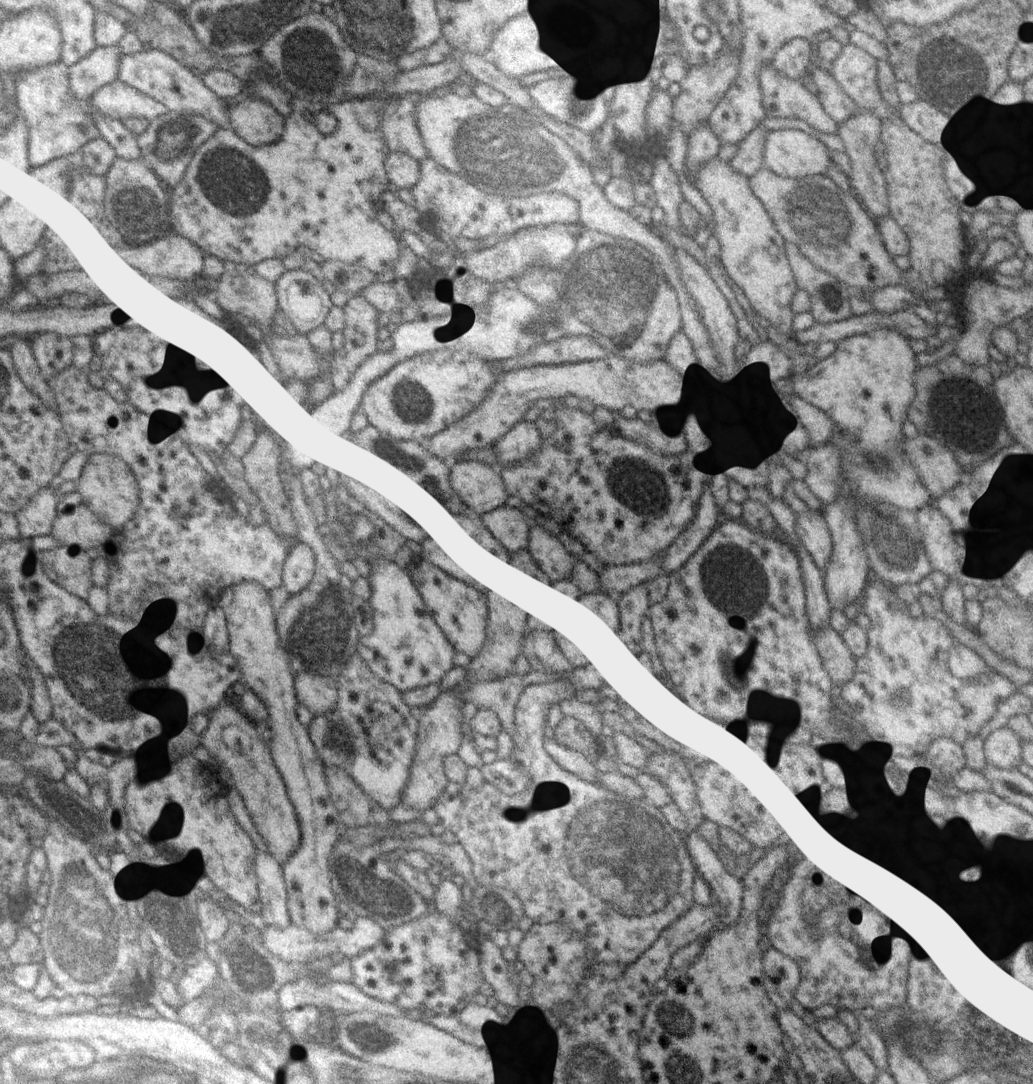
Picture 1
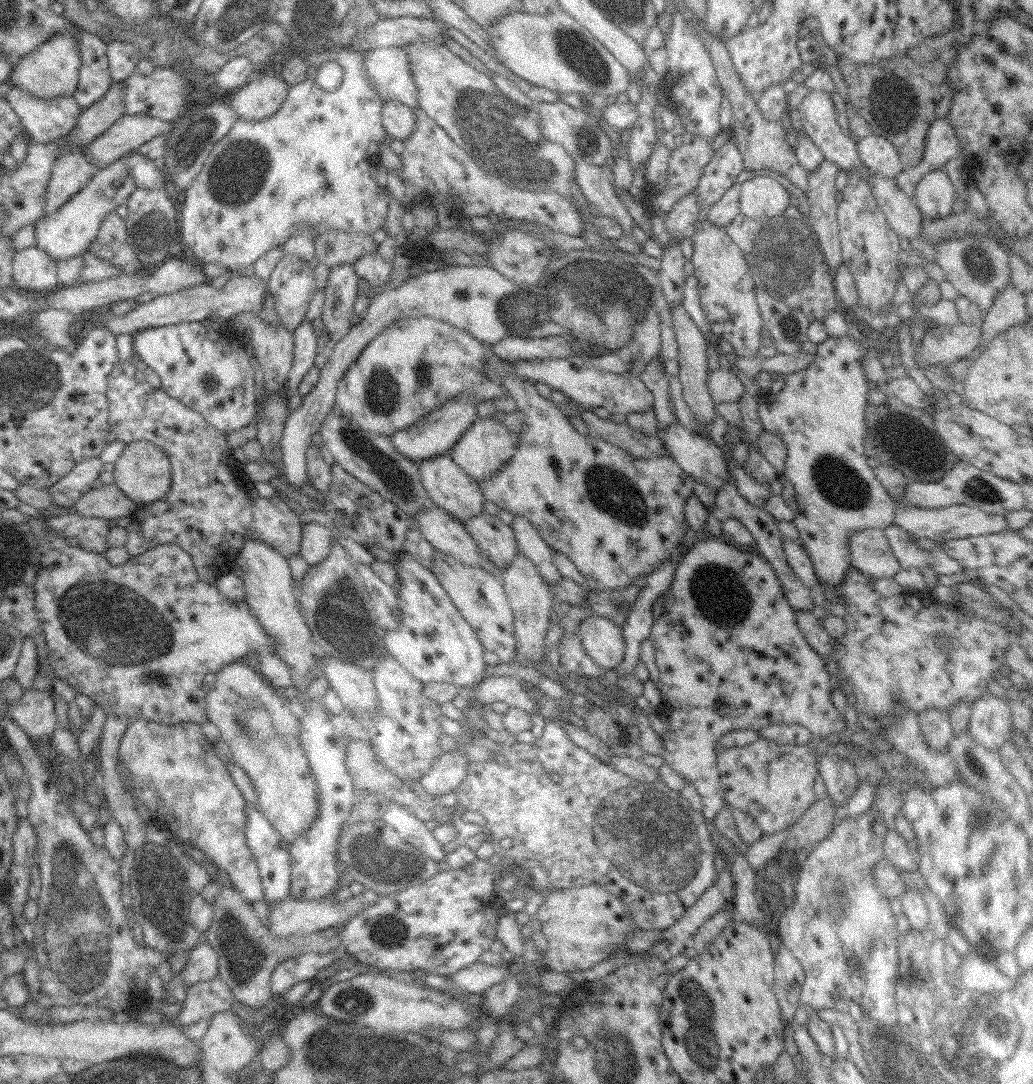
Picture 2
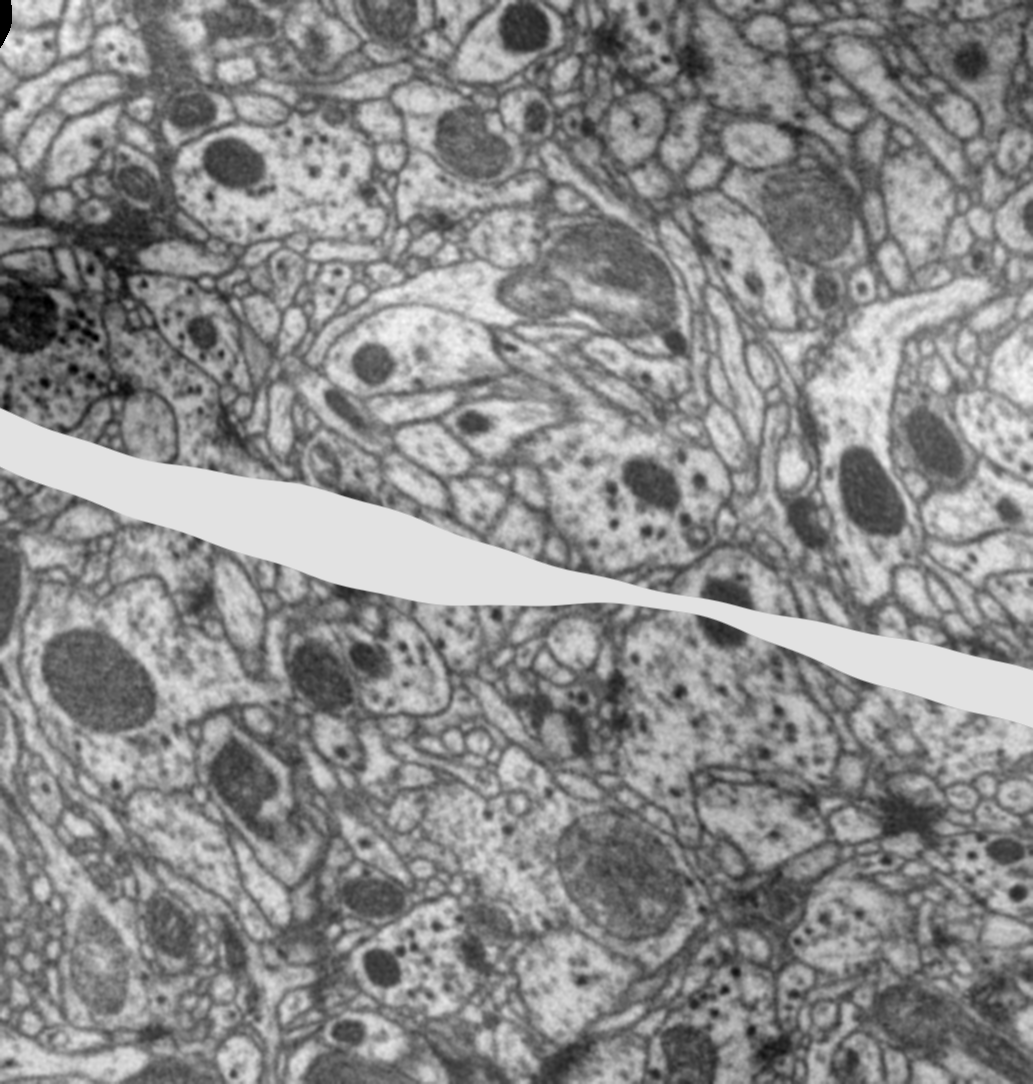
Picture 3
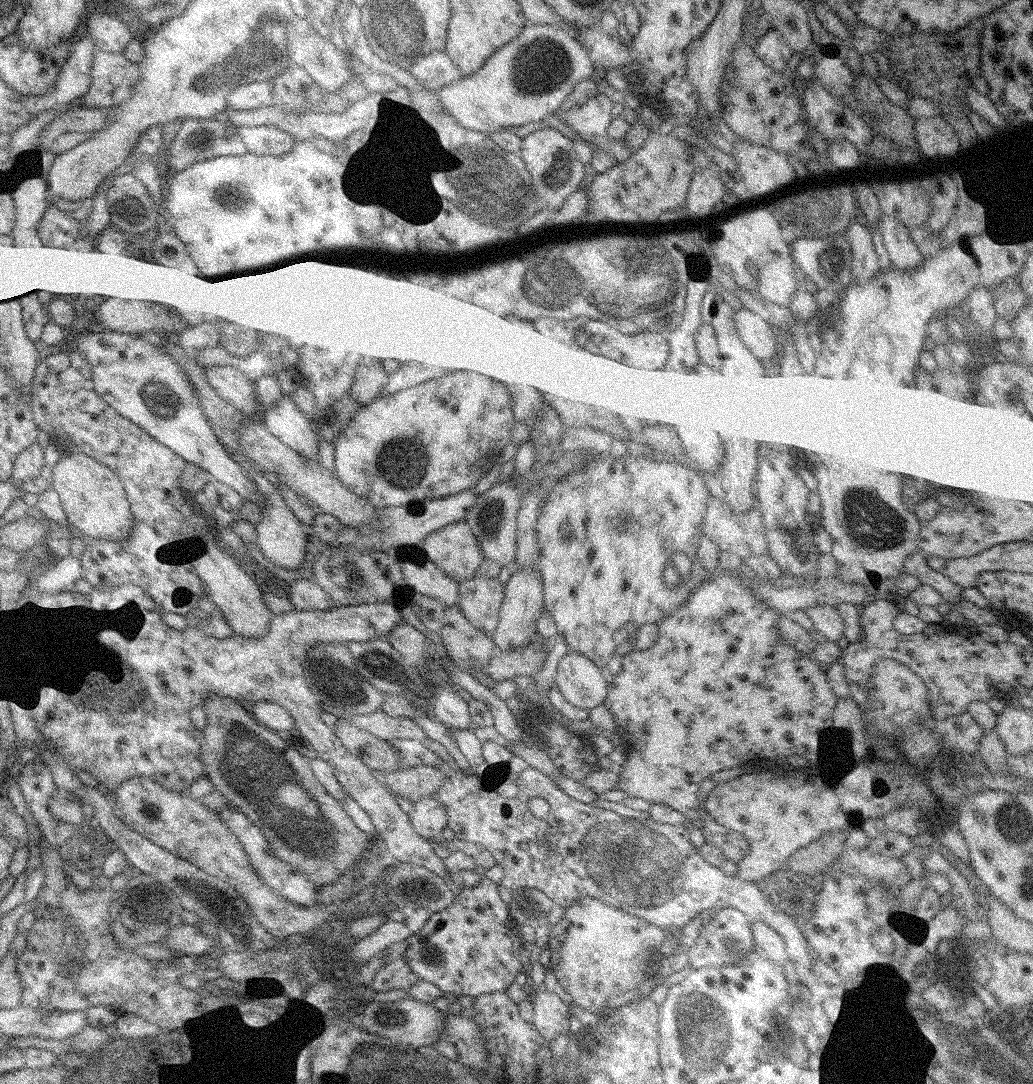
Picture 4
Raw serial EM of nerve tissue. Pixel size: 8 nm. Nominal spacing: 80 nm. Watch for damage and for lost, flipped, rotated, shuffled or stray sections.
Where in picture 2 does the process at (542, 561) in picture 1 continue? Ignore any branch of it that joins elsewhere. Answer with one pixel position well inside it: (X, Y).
(530, 543)

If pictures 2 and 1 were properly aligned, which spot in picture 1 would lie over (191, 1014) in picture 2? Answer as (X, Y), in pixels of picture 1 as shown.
(198, 1017)

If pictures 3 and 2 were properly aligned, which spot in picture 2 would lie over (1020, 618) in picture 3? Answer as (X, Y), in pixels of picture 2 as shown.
(975, 572)

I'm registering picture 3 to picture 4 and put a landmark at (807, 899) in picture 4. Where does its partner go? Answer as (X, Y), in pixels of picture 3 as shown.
(794, 910)

